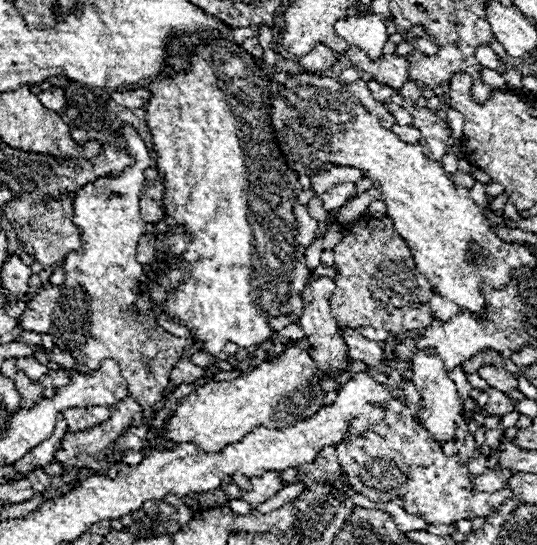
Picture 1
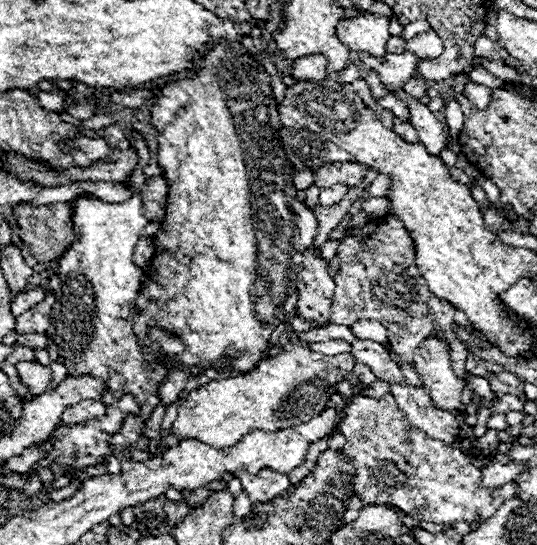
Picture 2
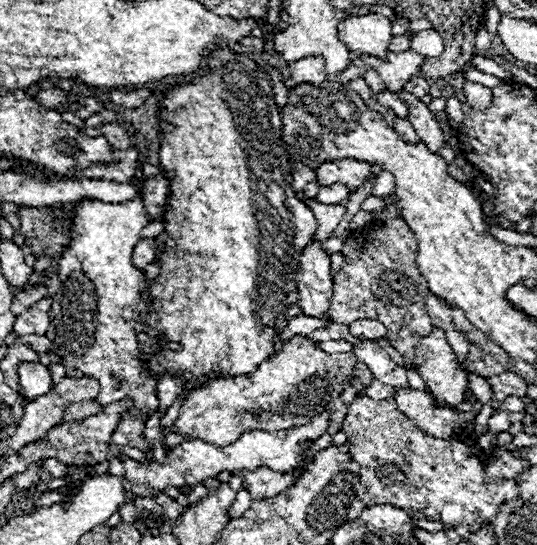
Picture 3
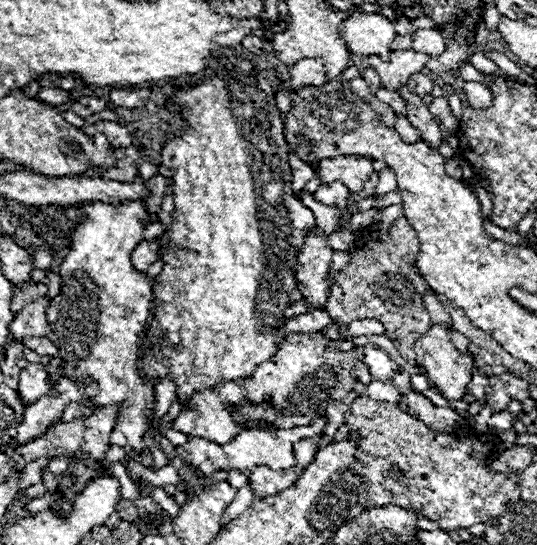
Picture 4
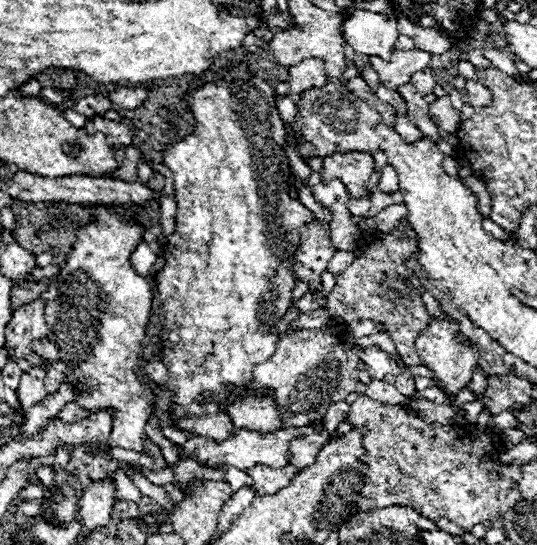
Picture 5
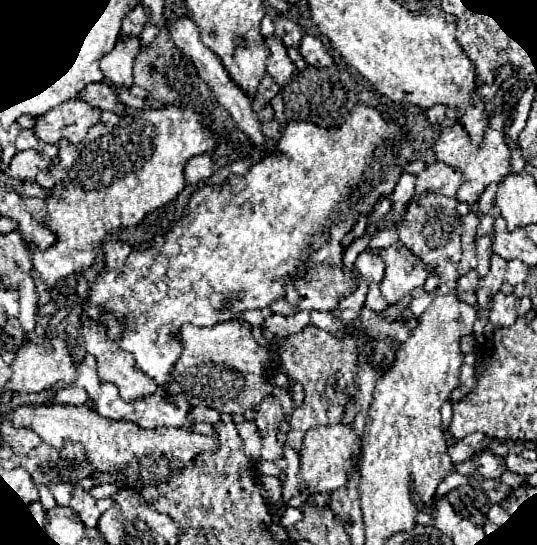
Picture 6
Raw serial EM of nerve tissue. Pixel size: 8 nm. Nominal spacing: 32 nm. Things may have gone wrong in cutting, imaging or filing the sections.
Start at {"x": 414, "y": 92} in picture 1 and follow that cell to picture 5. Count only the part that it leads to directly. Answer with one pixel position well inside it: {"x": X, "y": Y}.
{"x": 425, "y": 82}

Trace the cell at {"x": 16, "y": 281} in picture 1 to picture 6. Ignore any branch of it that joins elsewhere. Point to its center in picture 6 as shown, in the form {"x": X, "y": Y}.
{"x": 116, "y": 66}

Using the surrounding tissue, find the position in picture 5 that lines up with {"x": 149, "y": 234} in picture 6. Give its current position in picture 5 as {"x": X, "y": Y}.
{"x": 163, "y": 341}

